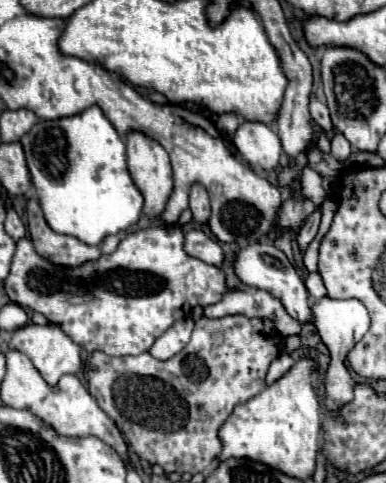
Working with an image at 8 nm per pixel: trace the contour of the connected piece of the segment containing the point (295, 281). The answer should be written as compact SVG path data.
M255 242L247 248L243 248L241 252L237 252L237 260L235 260L235 272L237 276L249 284L249 286L255 286L255 288L261 288L265 292L269 292L271 296L279 298L281 304L285 306L287 314L291 318L295 318L297 322L301 324L309 324L313 320L313 312L311 312L311 306L309 306L309 292L305 288L305 282L301 276L297 276L293 264L287 260L287 256L277 250L275 246L271 244L261 244L261 242Z

